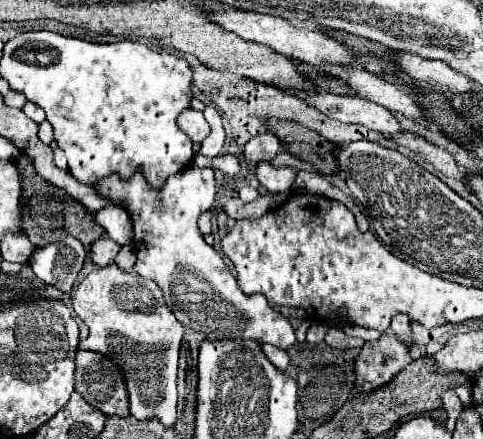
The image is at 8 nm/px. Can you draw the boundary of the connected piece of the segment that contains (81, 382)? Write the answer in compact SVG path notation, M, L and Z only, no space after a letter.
M78 351L76 355L76 391L106 417L130 415L126 383L122 371L104 355Z

